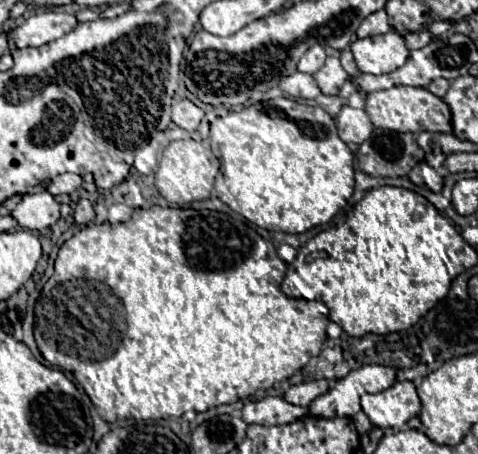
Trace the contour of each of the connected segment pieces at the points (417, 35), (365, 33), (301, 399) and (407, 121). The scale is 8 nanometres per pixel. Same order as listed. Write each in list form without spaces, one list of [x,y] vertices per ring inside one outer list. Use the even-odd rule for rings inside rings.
[[[418,30],[418,32],[408,32],[406,36],[404,36],[404,40],[406,40],[406,46],[410,48],[410,50],[414,50],[414,48],[424,48],[430,40],[432,40],[432,34],[430,34],[430,30]]]
[[[378,10],[378,12],[370,14],[360,24],[360,28],[356,30],[356,34],[358,34],[358,38],[368,38],[368,36],[376,36],[376,34],[386,34],[388,30],[390,30],[390,24],[388,24],[386,10]]]
[[[310,380],[310,382],[302,382],[302,384],[292,386],[284,394],[284,398],[292,404],[298,404],[298,406],[310,406],[318,396],[326,394],[328,390],[330,390],[328,380]]]
[[[394,86],[388,90],[378,90],[366,96],[366,114],[376,128],[396,130],[396,132],[450,132],[450,108],[442,98],[430,94],[426,88],[412,86]]]

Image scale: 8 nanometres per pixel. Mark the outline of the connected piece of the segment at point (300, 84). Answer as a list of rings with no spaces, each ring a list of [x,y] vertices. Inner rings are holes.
[[[296,72],[280,82],[280,90],[294,98],[318,98],[322,92],[316,86],[316,80],[310,74]]]

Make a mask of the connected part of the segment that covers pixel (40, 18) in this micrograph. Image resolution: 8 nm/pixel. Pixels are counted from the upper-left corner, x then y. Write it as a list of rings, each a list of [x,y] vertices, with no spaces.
[[[42,12],[30,16],[24,24],[10,32],[10,48],[26,48],[26,46],[42,46],[60,36],[72,32],[78,26],[74,14],[66,12]]]

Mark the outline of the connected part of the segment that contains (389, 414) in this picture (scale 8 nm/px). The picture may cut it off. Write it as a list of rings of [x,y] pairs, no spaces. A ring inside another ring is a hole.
[[[398,382],[378,394],[364,394],[362,410],[378,428],[404,428],[420,412],[420,398],[412,382]]]

